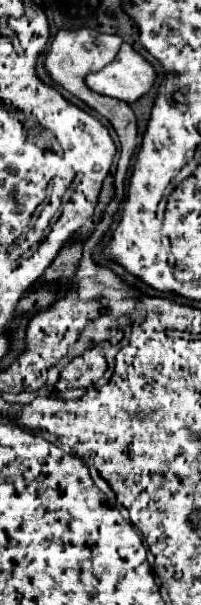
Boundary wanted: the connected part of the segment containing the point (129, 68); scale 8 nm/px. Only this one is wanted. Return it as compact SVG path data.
M122 43L110 65L86 75L86 85L100 95L134 103L154 85L154 77L152 65L130 45Z

